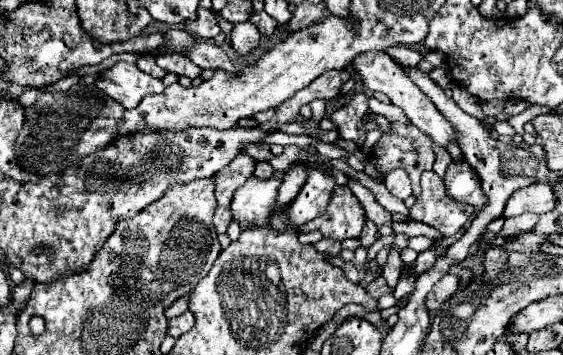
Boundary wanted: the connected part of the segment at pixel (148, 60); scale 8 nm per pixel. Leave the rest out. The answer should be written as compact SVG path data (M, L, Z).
M142 55L136 65L138 65L140 71L146 71L148 75L152 75L152 77L156 77L156 79L162 79L162 77L166 75L166 73L156 65L156 59L154 59L152 55Z

